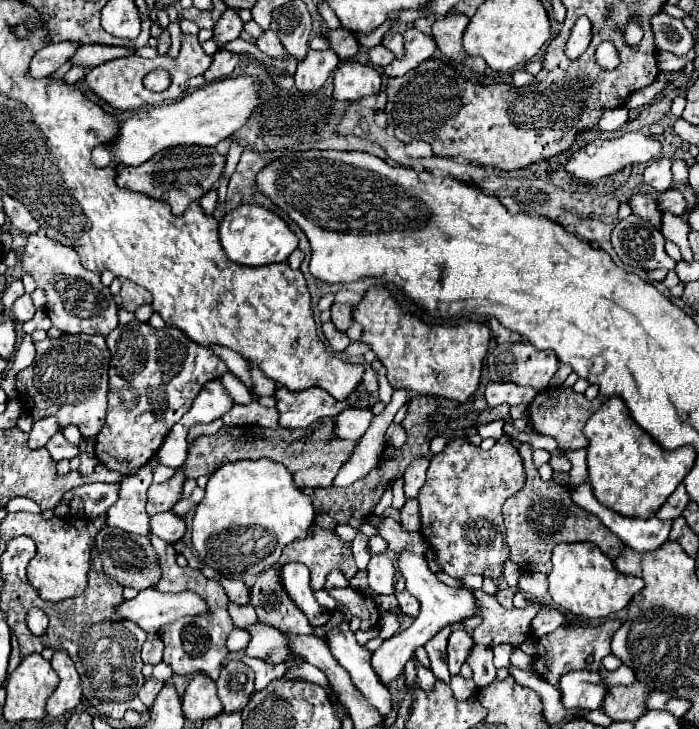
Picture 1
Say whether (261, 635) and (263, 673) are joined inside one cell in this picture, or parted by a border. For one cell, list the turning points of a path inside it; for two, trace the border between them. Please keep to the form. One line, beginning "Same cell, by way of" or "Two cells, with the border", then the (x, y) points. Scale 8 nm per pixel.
Two cells, with the border (242, 655), (264, 660)

